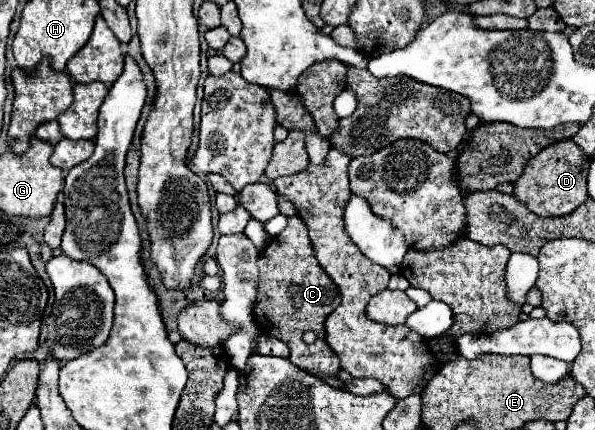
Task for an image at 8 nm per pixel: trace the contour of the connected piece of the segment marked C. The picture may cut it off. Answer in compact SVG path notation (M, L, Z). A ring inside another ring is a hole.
M289 216L287 228L269 240L259 256L259 296L255 306L255 322L261 332L273 334L283 340L291 354L291 364L305 372L321 376L337 376L341 370L339 358L329 350L325 342L325 318L339 306L339 290L319 266L313 256L313 248L307 236L307 226L299 216ZM313 330L317 340L313 344L303 342L303 334Z

